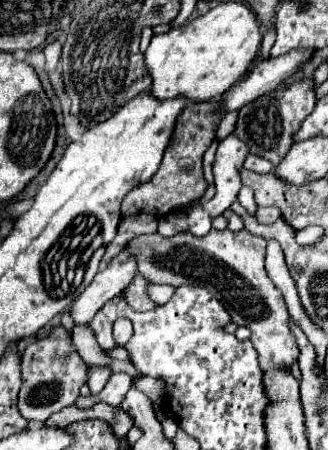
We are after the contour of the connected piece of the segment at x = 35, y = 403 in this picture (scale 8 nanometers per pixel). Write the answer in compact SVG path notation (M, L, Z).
M55 325L45 337L27 345L21 359L21 373L23 385L19 391L19 413L27 421L39 423L45 423L59 409L73 405L79 397L79 389L87 383L87 363L79 357L77 347L63 325Z

